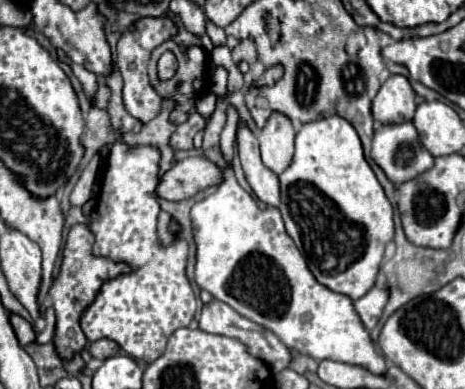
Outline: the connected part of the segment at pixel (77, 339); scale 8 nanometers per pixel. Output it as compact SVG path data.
M76 224L66 238L64 260L62 260L60 272L54 280L52 288L50 288L50 298L52 298L54 310L56 310L54 346L56 346L56 350L62 358L70 358L72 354L76 354L84 348L86 336L80 330L78 320L80 320L84 308L94 300L94 296L98 294L102 284L106 280L115 278L118 274L130 272L130 266L126 263L116 263L106 257L94 256L92 246L94 246L94 234L92 234L90 226L88 224Z

